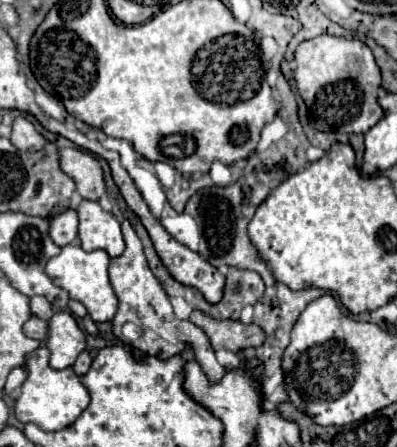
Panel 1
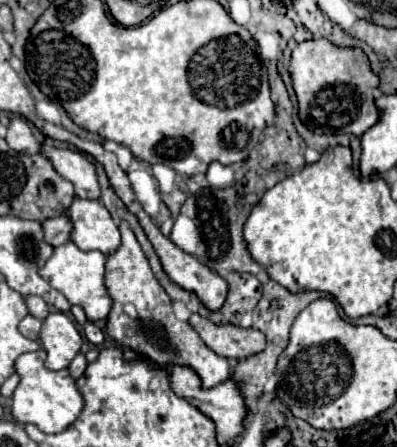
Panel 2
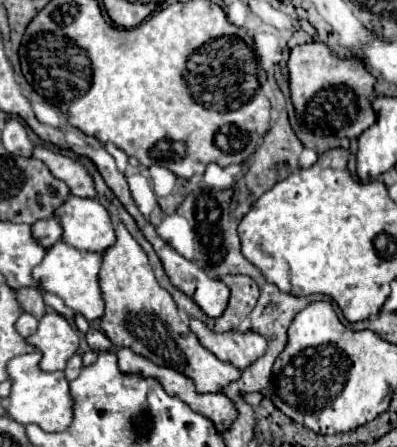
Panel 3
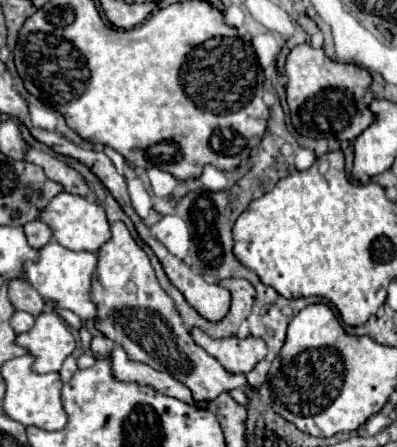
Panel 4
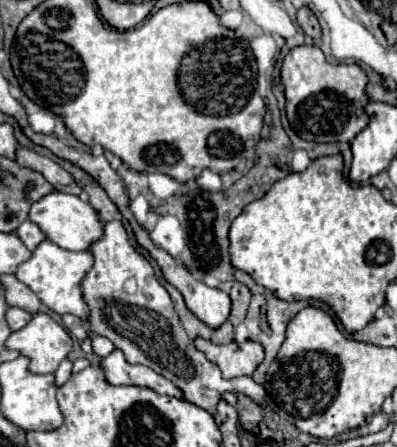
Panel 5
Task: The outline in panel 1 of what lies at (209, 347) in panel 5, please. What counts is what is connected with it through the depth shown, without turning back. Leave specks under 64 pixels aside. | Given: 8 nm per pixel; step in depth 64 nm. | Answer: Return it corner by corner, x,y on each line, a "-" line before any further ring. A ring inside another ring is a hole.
192,310
190,320
208,334
214,350
228,348
238,352
240,348
260,346
264,342
264,332
256,324
244,324
240,320
212,320
210,316
204,316
204,312
196,310

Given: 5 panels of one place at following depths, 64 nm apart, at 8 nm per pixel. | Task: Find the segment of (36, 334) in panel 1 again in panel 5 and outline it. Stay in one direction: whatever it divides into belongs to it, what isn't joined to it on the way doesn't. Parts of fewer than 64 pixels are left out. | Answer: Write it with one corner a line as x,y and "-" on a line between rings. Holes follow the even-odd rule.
10,308
8,314
6,314
6,322
12,330
24,328
24,324
28,324
28,320
32,320
32,316
26,310
20,310
20,308

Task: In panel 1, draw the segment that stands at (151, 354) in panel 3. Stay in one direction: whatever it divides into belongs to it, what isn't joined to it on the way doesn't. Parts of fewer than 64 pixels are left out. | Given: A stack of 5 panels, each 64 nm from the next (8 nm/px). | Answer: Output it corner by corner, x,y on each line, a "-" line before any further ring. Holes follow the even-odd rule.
126,218
122,220
122,234
126,240
126,250
122,256
112,258
110,268
108,268
110,284
118,296
118,302
120,302
118,312
112,320
112,332
118,338
122,338
125,344
132,342
134,348
142,350
148,356
156,356
162,360
182,352
184,346
190,342
194,346
194,358
204,368
204,372
208,374
208,380
218,382
224,374
224,366
218,364
214,350
212,350
212,344
208,344
208,336
204,334
202,328
196,328
196,324
192,324
190,320
178,320
176,318
164,288
160,286
156,276
148,268
146,256
142,252
142,242

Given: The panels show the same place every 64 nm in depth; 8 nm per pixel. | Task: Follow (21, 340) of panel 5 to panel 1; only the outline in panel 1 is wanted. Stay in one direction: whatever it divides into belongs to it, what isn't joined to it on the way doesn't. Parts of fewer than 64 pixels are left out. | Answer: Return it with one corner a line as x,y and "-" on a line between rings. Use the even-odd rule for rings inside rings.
68,310
56,312
50,318
48,326
48,348
52,352
50,366
56,370
64,370
72,366
76,362
76,356
86,348
86,334

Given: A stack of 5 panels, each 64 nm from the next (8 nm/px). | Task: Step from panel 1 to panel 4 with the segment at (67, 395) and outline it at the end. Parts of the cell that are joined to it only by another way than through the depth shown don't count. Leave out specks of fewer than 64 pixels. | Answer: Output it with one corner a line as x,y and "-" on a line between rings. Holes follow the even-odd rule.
18,356
8,360
2,366
2,376
6,382
6,396
4,396
4,412
24,424
24,426
38,426
42,430
60,430
68,422
68,414
64,412
62,400
60,400
60,388
62,380
58,372
50,374
38,374
32,372
32,356

